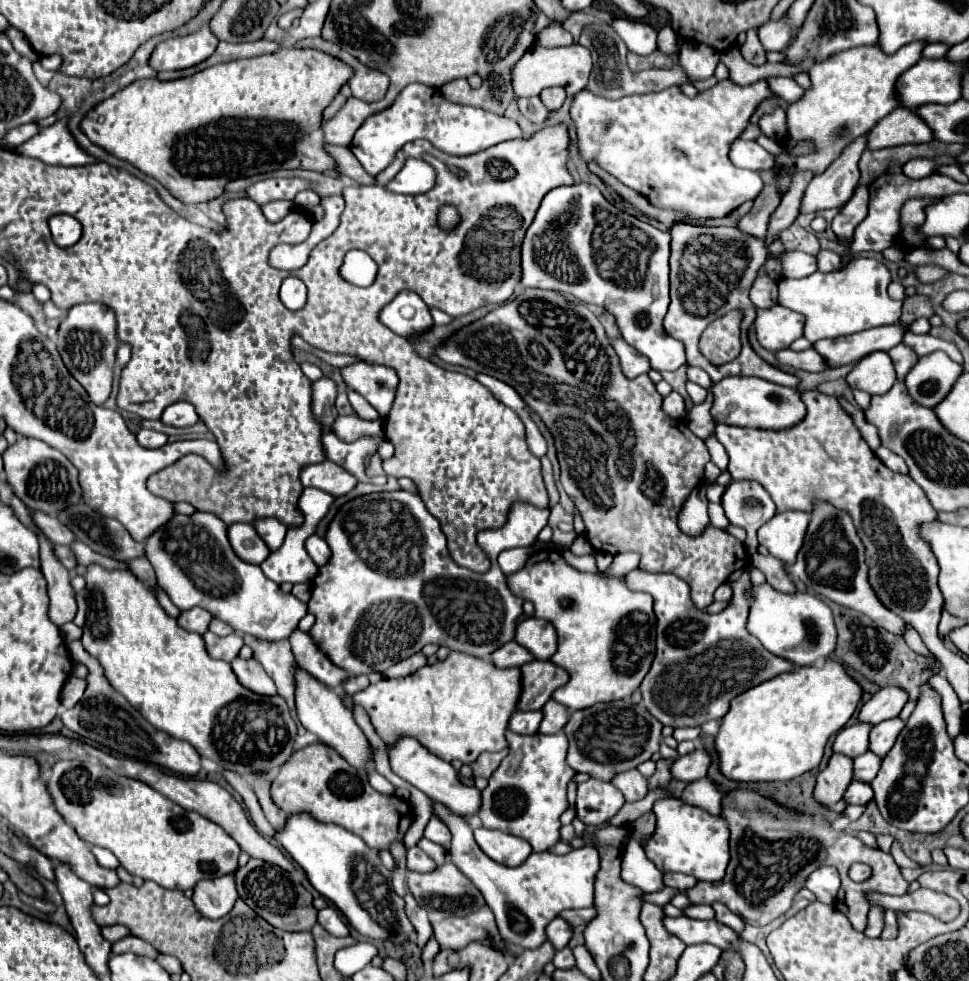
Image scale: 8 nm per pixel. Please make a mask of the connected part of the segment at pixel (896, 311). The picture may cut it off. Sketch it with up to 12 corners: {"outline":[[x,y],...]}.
{"outline":[[876,259],[781,279],[777,303],[815,343],[896,323]]}

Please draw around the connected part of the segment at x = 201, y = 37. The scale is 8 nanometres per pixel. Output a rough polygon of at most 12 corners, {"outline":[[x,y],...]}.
{"outline":[[210,27],[160,43],[156,71],[194,67],[214,53]]}

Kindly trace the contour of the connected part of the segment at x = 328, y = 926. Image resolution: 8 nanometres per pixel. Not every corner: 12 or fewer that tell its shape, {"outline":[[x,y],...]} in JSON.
{"outline":[[318,911],[318,923],[334,937],[350,935],[340,911]]}

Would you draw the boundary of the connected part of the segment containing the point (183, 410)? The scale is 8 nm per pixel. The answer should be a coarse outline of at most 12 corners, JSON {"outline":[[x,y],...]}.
{"outline":[[172,403],[162,413],[162,423],[190,427],[200,417],[192,403]]}

